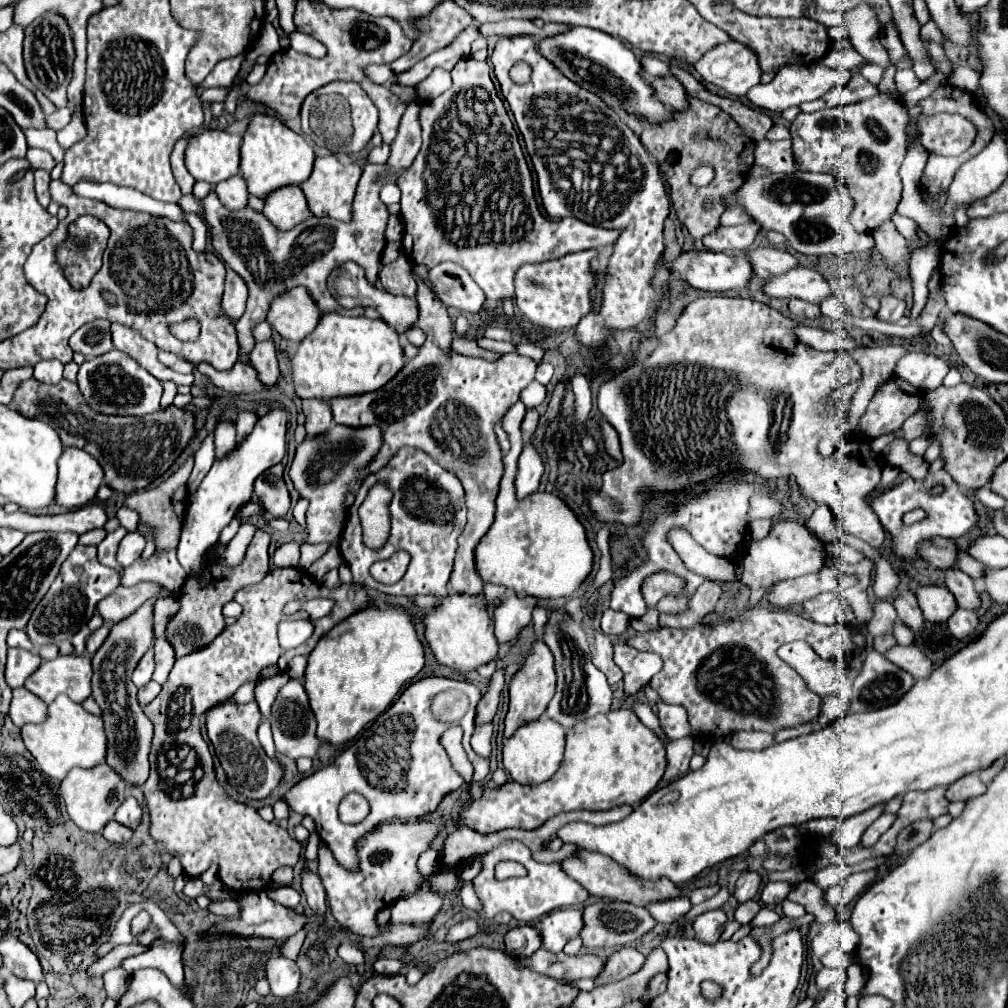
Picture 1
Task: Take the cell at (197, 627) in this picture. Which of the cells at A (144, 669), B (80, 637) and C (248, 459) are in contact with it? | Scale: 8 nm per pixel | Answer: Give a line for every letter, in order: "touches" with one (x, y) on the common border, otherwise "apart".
A: apart
B: apart
C: touches (200, 572)

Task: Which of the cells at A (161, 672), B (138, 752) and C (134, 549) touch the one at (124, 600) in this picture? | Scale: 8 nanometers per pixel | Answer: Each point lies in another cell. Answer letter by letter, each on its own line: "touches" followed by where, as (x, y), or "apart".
A: apart
B: touches (133, 612)
C: apart

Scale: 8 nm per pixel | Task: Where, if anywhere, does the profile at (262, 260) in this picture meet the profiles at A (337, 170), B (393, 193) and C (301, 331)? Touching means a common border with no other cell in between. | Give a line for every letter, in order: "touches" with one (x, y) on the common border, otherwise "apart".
A: touches (351, 205)
B: touches (379, 193)
C: touches (292, 288)

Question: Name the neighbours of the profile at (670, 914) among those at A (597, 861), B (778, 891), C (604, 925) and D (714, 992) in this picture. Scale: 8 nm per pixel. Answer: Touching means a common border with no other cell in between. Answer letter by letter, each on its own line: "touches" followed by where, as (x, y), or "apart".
A: touches (672, 898)
B: apart
C: touches (651, 915)
D: apart

